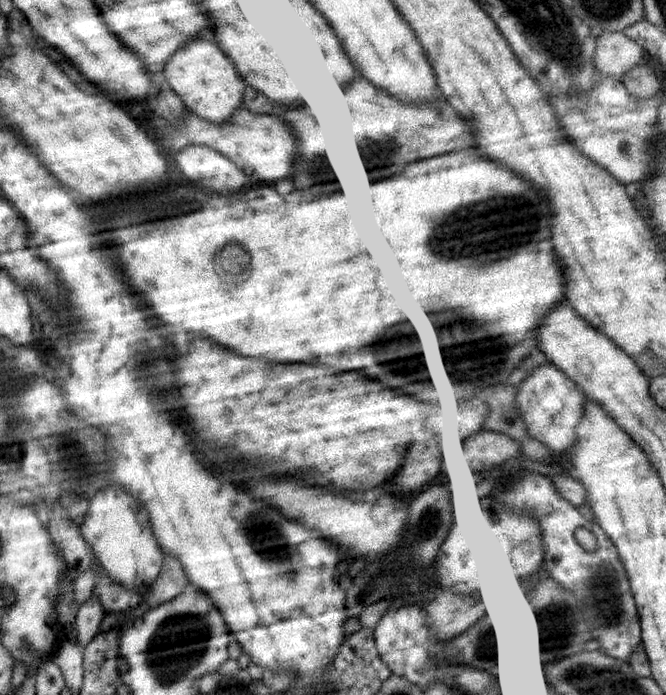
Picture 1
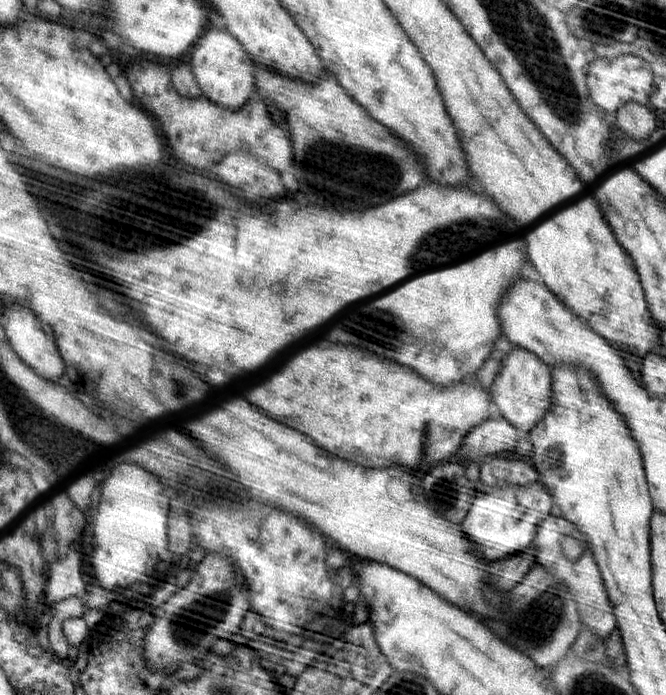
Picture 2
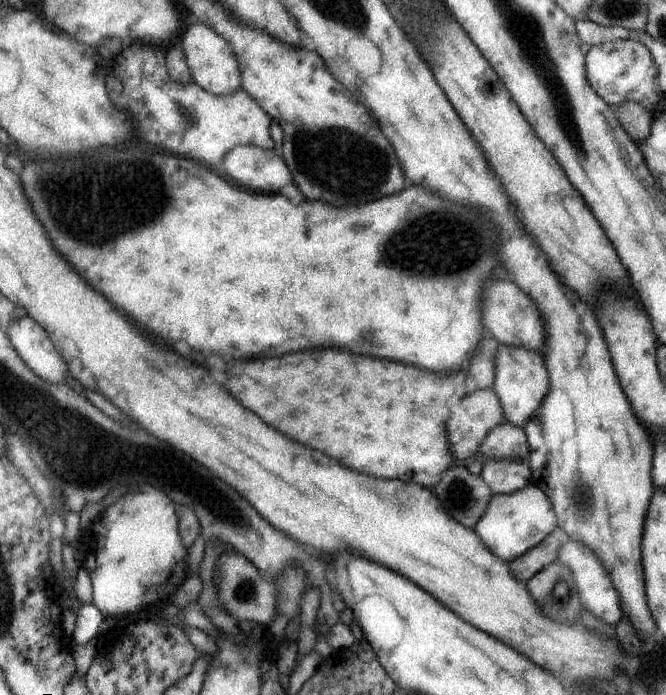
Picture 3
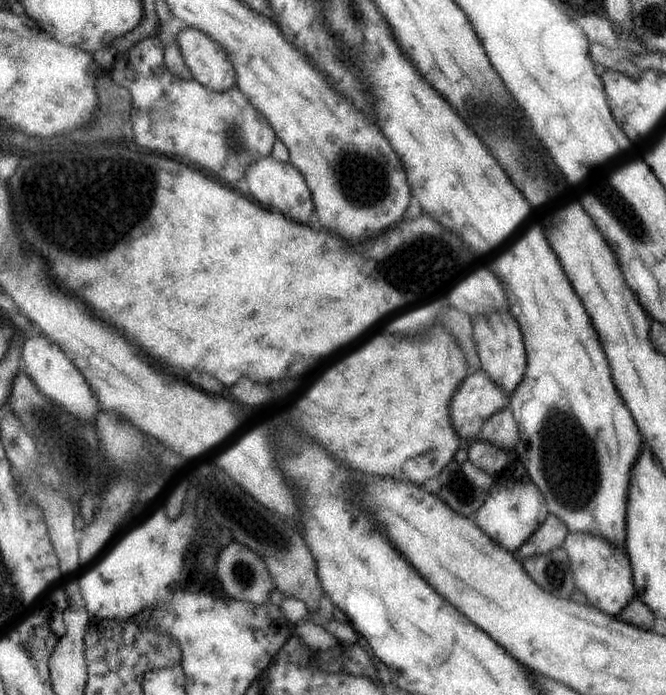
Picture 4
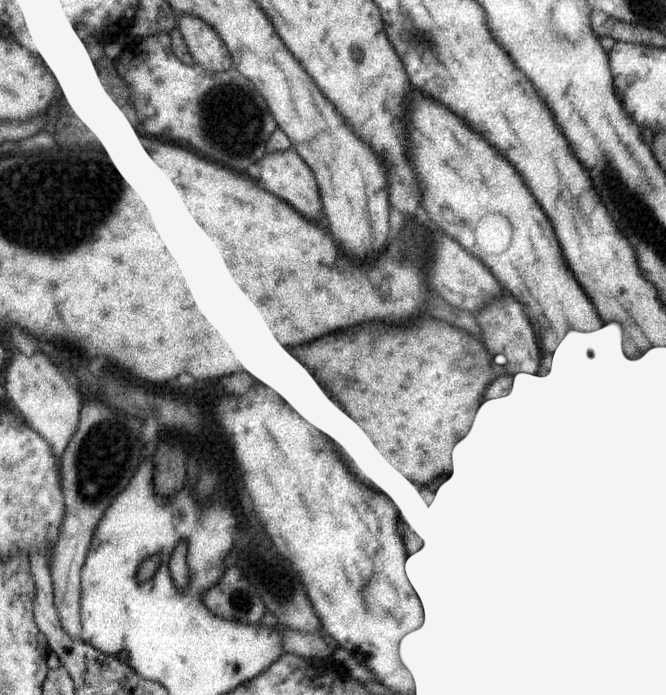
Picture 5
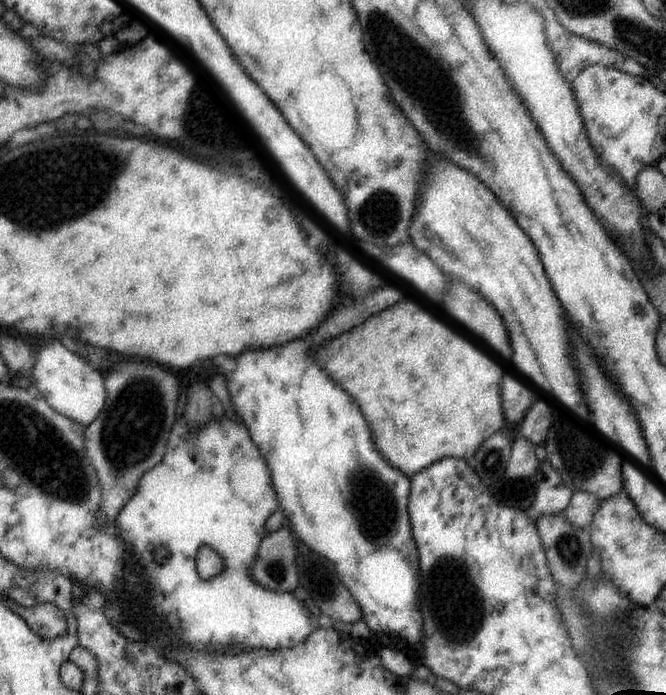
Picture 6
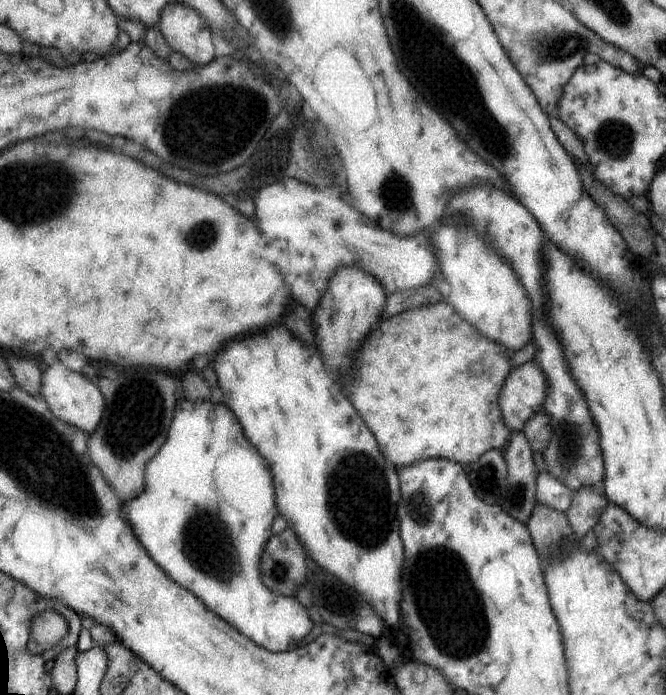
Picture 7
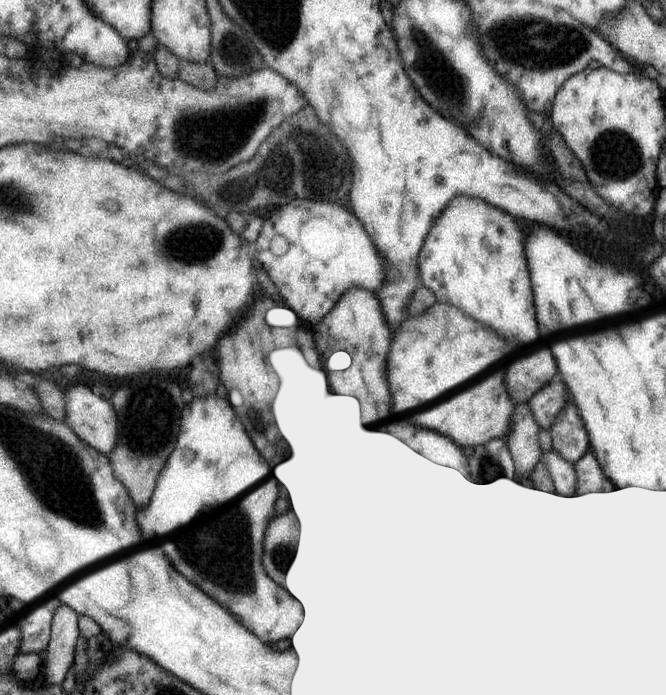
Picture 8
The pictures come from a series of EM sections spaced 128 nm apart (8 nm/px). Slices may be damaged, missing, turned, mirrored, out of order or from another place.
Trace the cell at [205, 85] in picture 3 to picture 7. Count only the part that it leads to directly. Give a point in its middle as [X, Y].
[186, 30]

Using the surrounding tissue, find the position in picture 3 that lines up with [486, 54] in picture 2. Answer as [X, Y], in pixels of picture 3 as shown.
[479, 41]

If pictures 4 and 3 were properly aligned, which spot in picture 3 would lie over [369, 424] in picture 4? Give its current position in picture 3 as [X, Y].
[379, 437]

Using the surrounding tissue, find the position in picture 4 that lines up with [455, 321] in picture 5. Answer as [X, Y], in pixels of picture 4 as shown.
[437, 310]

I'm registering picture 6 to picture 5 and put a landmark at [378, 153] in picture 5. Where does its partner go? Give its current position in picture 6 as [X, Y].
[355, 177]

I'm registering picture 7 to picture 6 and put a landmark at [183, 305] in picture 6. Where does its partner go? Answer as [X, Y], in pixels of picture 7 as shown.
[176, 312]

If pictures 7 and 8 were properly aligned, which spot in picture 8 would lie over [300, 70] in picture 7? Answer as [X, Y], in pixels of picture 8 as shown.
[303, 76]

